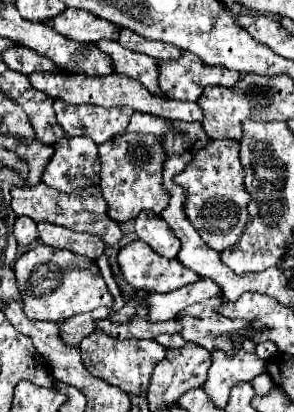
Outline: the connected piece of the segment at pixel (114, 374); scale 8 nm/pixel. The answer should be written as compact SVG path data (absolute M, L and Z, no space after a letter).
M93 331L91 335L87 335L81 345L81 361L85 365L85 369L111 383L117 385L119 389L123 389L127 395L141 395L149 389L149 379L151 379L151 371L157 365L157 361L161 361L165 357L165 347L161 347L157 341L143 341L143 339L113 339L109 335L101 335L99 331Z

